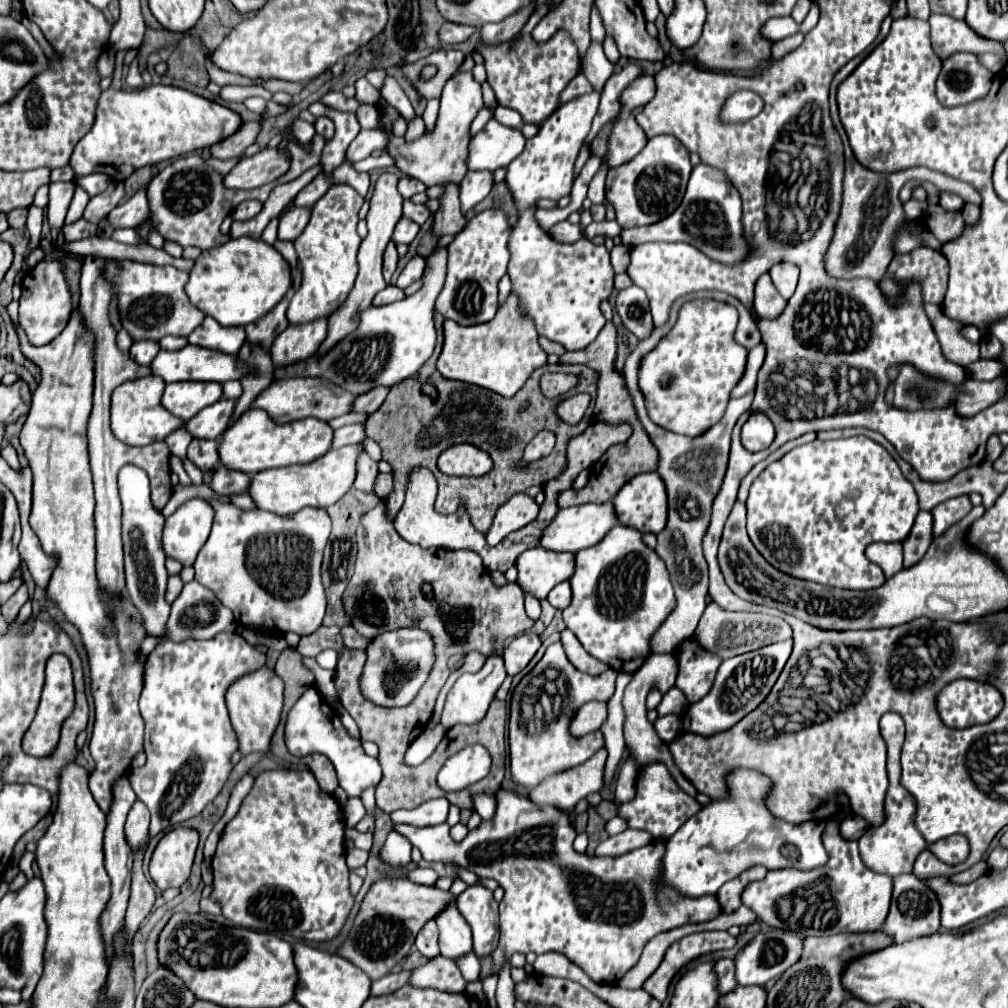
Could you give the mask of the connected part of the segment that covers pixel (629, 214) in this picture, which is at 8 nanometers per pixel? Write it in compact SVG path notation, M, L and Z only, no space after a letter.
M657 135L649 139L641 153L637 153L631 161L609 169L605 197L613 205L617 223L623 229L651 225L665 219L679 207L689 175L691 163L687 149L673 135Z

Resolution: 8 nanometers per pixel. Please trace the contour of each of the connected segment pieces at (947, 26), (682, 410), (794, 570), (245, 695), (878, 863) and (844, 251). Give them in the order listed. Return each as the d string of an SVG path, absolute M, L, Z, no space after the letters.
M931 15L931 45L933 51L945 59L957 51L969 53L993 53L1007 61L1007 53L1003 43L993 43L993 39L985 39L971 31L971 27L963 19L953 19L949 15Z
M699 299L681 307L675 327L643 359L639 371L647 411L657 425L673 433L699 437L723 419L731 391L747 365L747 349L733 339L735 327L737 309L733 305Z
M849 437L849 439L835 439L835 441L811 441L805 443L801 447L795 447L793 451L789 451L785 457L781 457L779 461L771 463L751 485L749 489L749 499L747 499L747 533L753 541L753 545L757 547L757 551L779 571L793 575L797 579L807 579L807 581L815 581L821 585L829 585L829 587L839 587L839 589L875 589L879 585L883 585L885 575L881 571L881 567L877 567L875 563L871 563L865 557L865 547L873 541L903 541L911 527L913 521L917 517L919 505L917 505L917 493L913 489L913 485L903 477L899 465L895 463L895 459L887 453L885 447L881 447L879 443L871 441L869 437Z
M261 667L259 671L253 671L251 675L241 677L235 681L227 695L227 709L231 715L233 729L239 739L239 753L249 755L249 753L269 753L273 731L277 729L281 707L283 707L283 681L271 671Z
M899 781L889 785L887 799L885 799L885 811L887 811L885 823L881 827L869 827L865 831L865 835L859 839L861 859L875 873L887 873L891 877L901 875L901 873L911 873L911 865L913 865L915 857L926 848L927 843L921 833L915 829L915 825L913 825L915 801L899 785Z
M843 137L843 143L845 143L845 179L843 179L843 201L841 201L841 213L839 213L839 219L837 219L837 225L835 225L835 233L833 233L833 239L829 243L829 249L823 257L823 263L825 263L825 271L829 277L833 279L861 279L861 277L867 277L867 279L873 279L873 281L881 281L881 275L885 275L885 269L889 265L889 261L893 259L893 251L891 251L891 237L895 233L895 229L905 221L905 215L903 215L903 209L901 209L901 201L899 201L899 191L901 187L909 181L909 179L937 179L937 171L929 171L929 169L923 169L923 167L917 167L917 169L907 169L907 171L897 171L897 173L875 173L871 169L865 169L853 155L851 147L847 145L845 137Z

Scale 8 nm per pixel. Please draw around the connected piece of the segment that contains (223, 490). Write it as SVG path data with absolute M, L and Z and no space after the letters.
M219 465L213 473L211 489L217 491L219 495L237 495L237 493L247 493L247 483L249 475L245 475L243 471L231 471Z

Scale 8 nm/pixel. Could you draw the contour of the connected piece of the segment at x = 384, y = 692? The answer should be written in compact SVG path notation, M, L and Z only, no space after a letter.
M397 629L377 635L369 641L367 663L361 675L363 695L383 707L403 707L411 703L419 687L427 679L427 671L433 663L433 641L431 635L421 629Z

